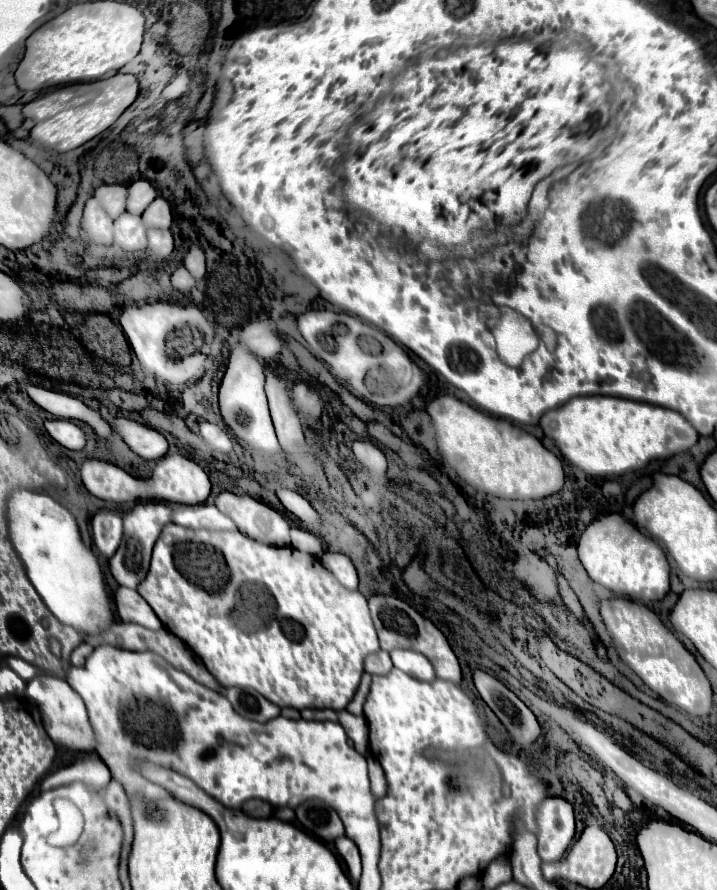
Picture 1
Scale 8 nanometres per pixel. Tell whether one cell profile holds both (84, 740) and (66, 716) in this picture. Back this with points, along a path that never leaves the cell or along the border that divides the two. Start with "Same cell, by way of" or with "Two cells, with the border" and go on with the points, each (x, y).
Same cell, by way of (75, 727)

